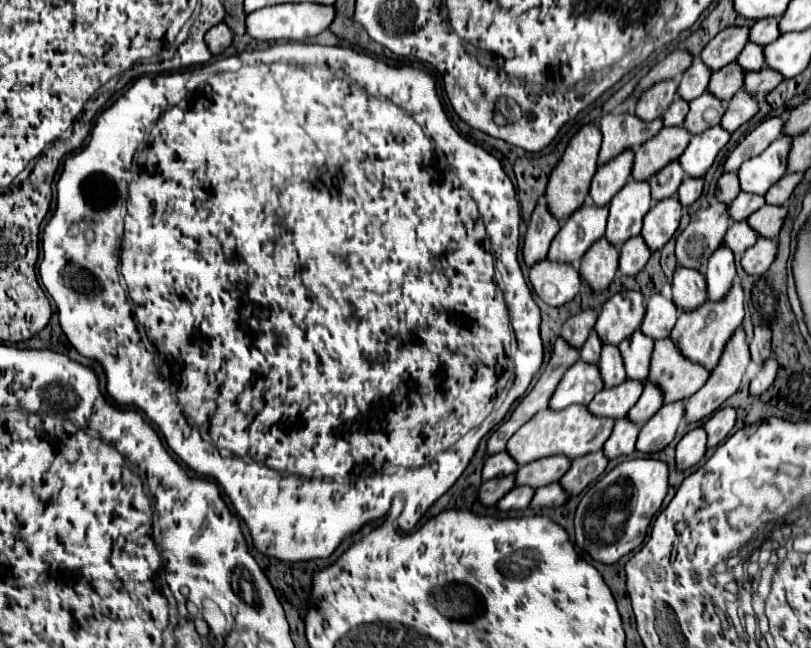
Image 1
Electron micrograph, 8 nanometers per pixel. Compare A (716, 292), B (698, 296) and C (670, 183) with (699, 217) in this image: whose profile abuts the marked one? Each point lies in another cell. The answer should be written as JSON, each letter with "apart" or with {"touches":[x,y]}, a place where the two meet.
{"A":{"touches":[712,253]},"B":{"touches":[689,267]},"C":"apart"}

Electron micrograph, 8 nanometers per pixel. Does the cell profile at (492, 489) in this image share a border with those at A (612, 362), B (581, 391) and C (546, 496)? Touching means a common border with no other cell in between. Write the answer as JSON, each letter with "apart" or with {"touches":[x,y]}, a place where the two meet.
{"A":"apart","B":"apart","C":"apart"}

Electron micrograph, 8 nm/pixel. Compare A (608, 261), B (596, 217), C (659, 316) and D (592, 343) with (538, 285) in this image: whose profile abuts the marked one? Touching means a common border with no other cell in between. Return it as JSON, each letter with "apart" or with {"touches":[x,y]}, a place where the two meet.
{"A":{"touches":[580,273]},"B":{"touches":[561,260]},"C":"apart","D":"apart"}

